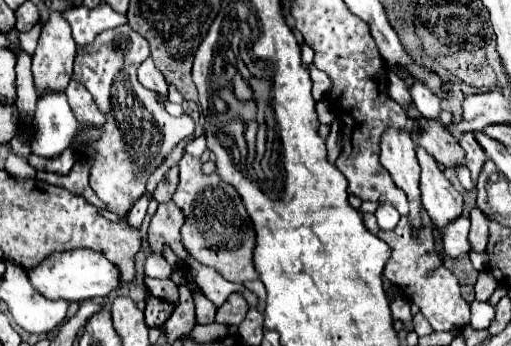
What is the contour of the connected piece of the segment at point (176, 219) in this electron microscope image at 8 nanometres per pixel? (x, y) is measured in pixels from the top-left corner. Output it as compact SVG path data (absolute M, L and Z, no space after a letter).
M159 203L157 207L157 213L153 215L151 219L151 225L149 225L149 233L147 233L147 239L149 239L149 245L155 253L161 253L163 251L163 245L169 243L171 249L177 253L177 257L181 261L185 261L189 257L187 249L183 247L181 243L181 225L185 223L185 217L183 217L183 211L173 203Z

